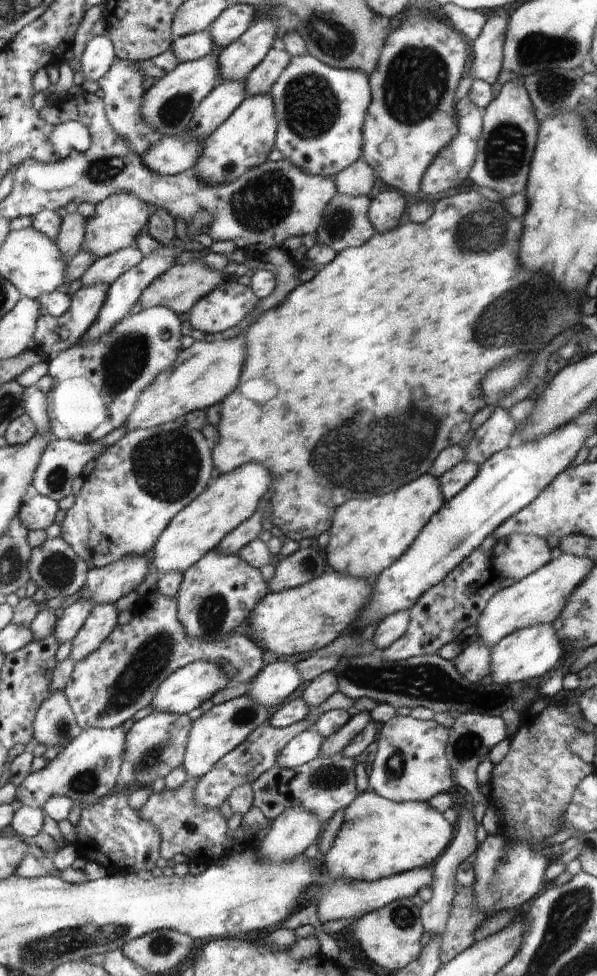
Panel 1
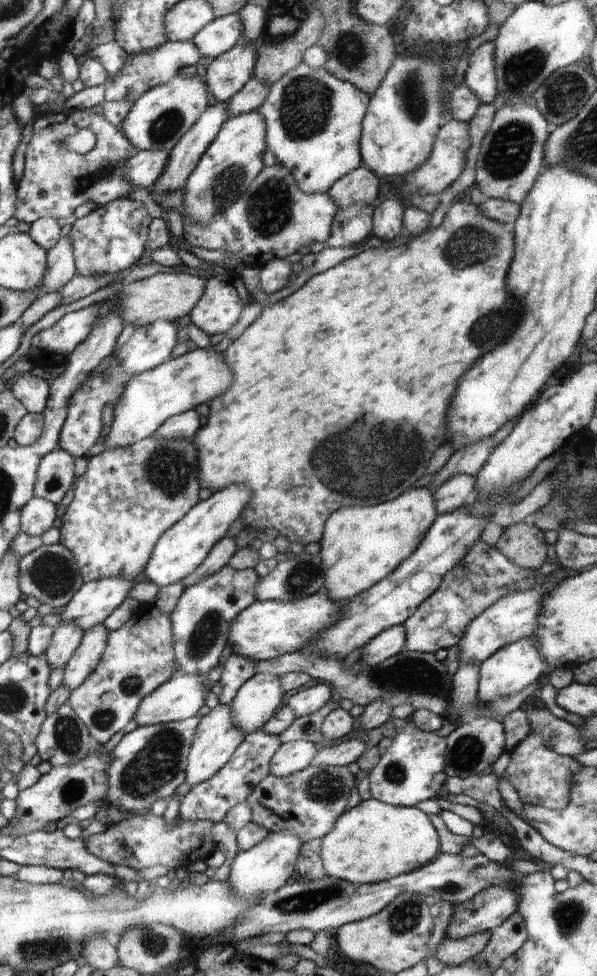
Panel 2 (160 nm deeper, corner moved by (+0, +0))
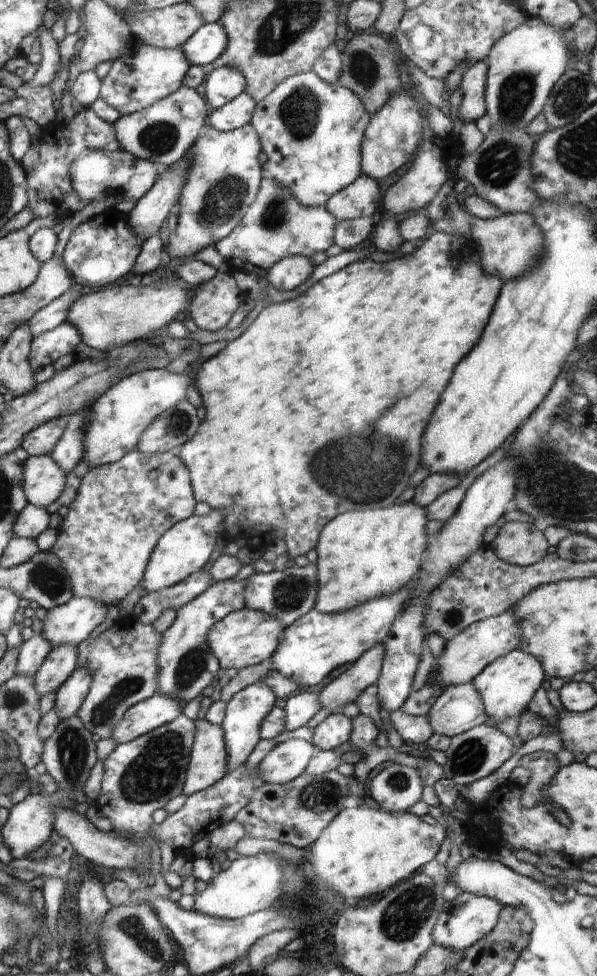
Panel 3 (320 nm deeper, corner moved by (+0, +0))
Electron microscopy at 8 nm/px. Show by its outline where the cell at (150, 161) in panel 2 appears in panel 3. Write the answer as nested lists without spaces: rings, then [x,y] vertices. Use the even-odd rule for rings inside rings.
[[[120,148],[115,151],[91,150],[82,152],[71,164],[72,188],[83,201],[88,203],[104,200],[112,205],[123,200],[140,200],[154,186],[156,170],[154,163],[134,157]]]

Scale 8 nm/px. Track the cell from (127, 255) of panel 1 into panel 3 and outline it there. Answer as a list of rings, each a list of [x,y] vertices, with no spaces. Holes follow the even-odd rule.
[[[68,289],[62,296],[41,308],[29,320],[28,326],[34,337],[45,332],[50,332],[57,326],[66,322],[66,313],[71,302],[80,294]]]

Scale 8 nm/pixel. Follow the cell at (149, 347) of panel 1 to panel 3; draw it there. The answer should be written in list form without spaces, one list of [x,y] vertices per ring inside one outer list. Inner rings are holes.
[[[89,410],[68,417],[64,434],[51,450],[55,460],[65,473],[72,472],[83,458],[83,426],[87,421]]]

